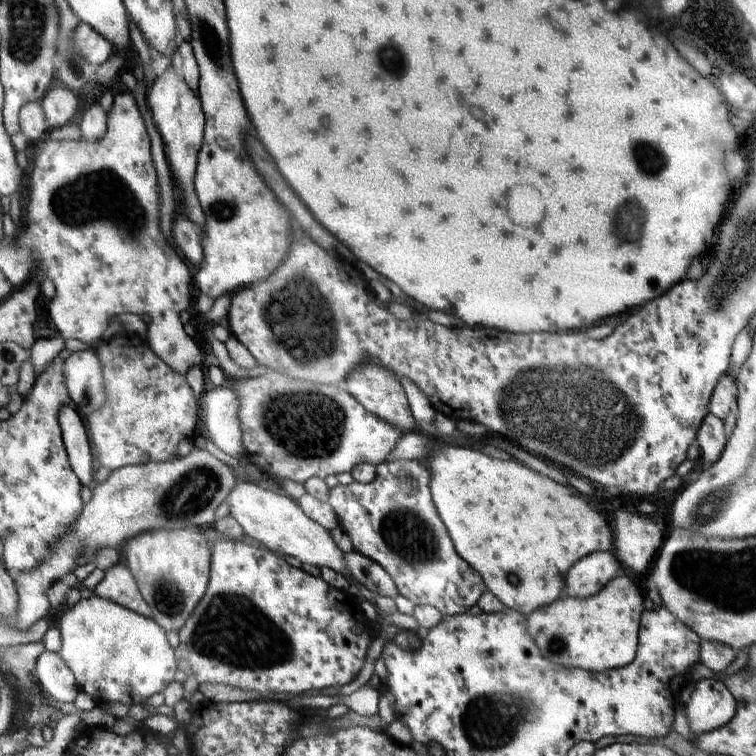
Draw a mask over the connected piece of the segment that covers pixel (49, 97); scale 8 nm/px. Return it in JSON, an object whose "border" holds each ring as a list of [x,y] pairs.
{"border":[[[64,88],[48,90],[40,103],[51,130],[67,126],[78,108],[75,92]]]}

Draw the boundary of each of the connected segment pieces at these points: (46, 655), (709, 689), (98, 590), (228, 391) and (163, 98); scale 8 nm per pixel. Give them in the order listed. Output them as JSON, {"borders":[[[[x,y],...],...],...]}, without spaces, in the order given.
{"borders":[[[[44,651],[36,661],[33,676],[44,690],[58,702],[70,704],[80,692],[74,672],[68,668],[60,653]]],[[[700,679],[694,682],[690,702],[685,704],[692,738],[724,726],[734,716],[737,701],[721,680]]],[[[114,565],[106,571],[104,578],[95,588],[95,596],[112,600],[139,615],[152,618],[152,610],[140,594],[130,569],[124,565]]],[[[234,384],[220,388],[212,388],[204,392],[200,402],[200,421],[203,423],[204,431],[207,433],[206,438],[212,441],[216,446],[230,454],[236,460],[246,461],[246,450],[242,446],[242,434],[240,422],[238,420],[238,410],[240,410],[240,400],[238,394],[234,392]]],[[[172,65],[147,87],[145,98],[149,110],[152,111],[153,122],[162,138],[169,170],[176,178],[178,196],[180,196],[180,210],[186,218],[190,218],[194,222],[200,231],[204,230],[205,214],[202,212],[194,188],[194,176],[196,166],[198,166],[197,158],[202,146],[206,124],[200,99],[193,90],[190,90],[190,86],[176,73]]]]}

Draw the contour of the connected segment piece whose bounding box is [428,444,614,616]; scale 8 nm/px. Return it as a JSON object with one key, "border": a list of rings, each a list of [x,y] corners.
{"border":[[[442,444],[428,458],[432,502],[458,552],[482,577],[486,588],[508,609],[528,616],[564,596],[566,574],[581,558],[596,551],[611,551],[613,528],[607,518],[593,510],[560,484],[526,467],[516,459],[504,461],[465,447]]]}

